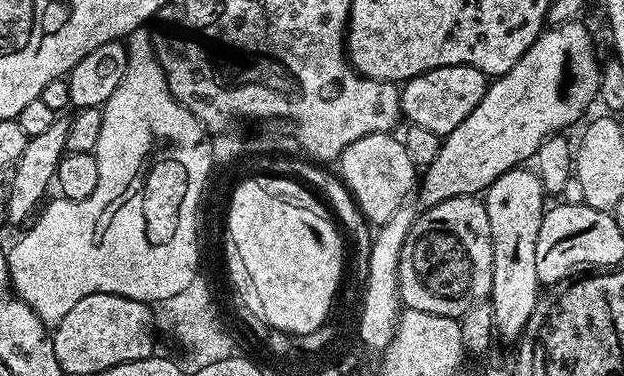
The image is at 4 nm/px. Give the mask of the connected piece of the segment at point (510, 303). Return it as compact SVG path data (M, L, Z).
M518 166L507 170L483 193L493 243L493 277L487 299L493 305L496 335L512 342L520 341L543 292L541 279L535 270L535 242L539 242L539 226L547 211L547 193L536 171L529 169L528 172L527 169Z

